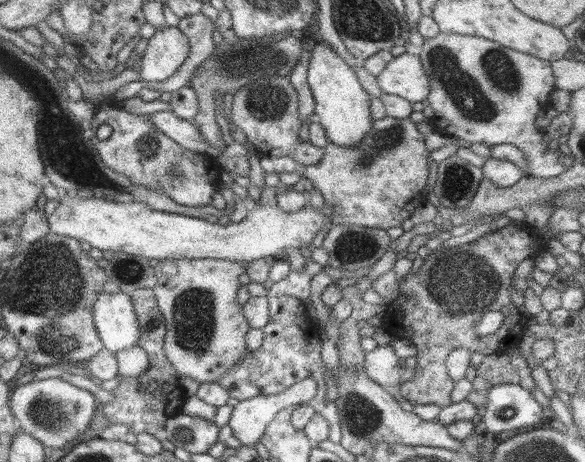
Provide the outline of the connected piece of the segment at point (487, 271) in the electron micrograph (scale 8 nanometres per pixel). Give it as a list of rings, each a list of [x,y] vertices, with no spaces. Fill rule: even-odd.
[[[511,223],[504,226],[492,234],[486,234],[472,243],[454,247],[453,249],[439,248],[430,253],[424,264],[408,276],[398,279],[398,289],[400,293],[396,302],[391,302],[385,308],[384,321],[382,325],[387,326],[389,332],[398,338],[405,337],[410,339],[416,347],[417,364],[410,370],[406,380],[398,387],[400,395],[409,401],[413,406],[416,405],[435,405],[436,408],[443,408],[452,403],[451,392],[456,383],[448,375],[446,369],[446,358],[452,350],[462,348],[471,352],[478,351],[485,356],[499,354],[503,359],[522,341],[525,334],[525,325],[528,317],[523,316],[514,306],[511,299],[510,289],[515,284],[511,278],[518,264],[522,260],[536,260],[538,256],[546,251],[546,242],[542,235],[534,231],[525,224],[513,226]],[[489,311],[501,311],[505,315],[504,323],[494,333],[479,336],[476,333],[476,323]]]

